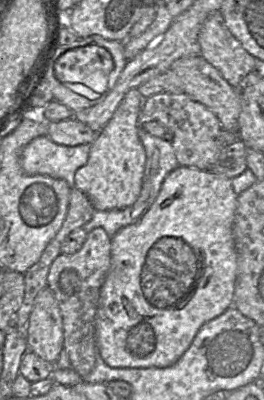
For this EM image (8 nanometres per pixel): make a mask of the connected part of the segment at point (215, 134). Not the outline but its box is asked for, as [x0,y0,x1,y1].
[140,93,224,170]

